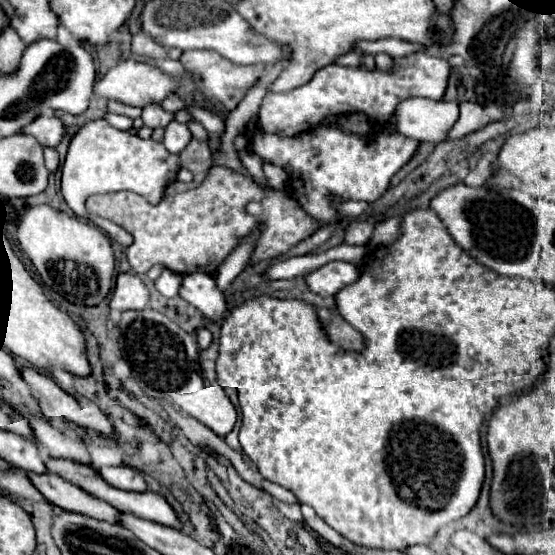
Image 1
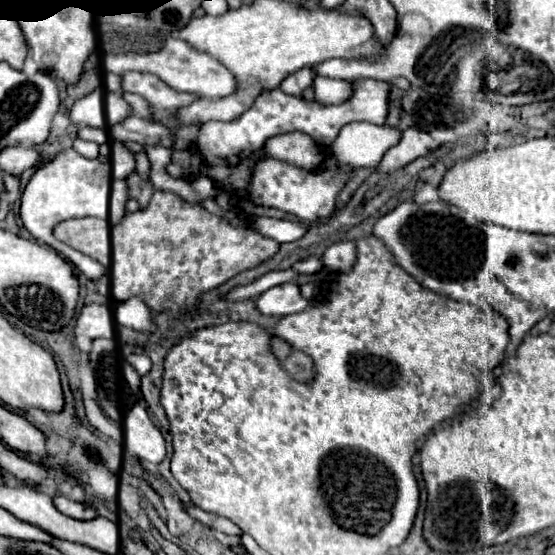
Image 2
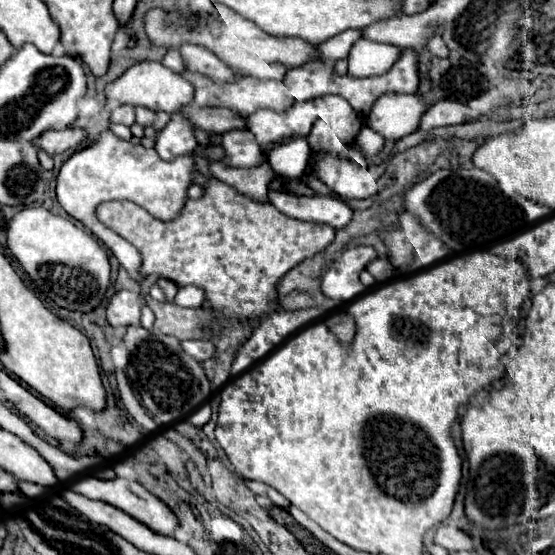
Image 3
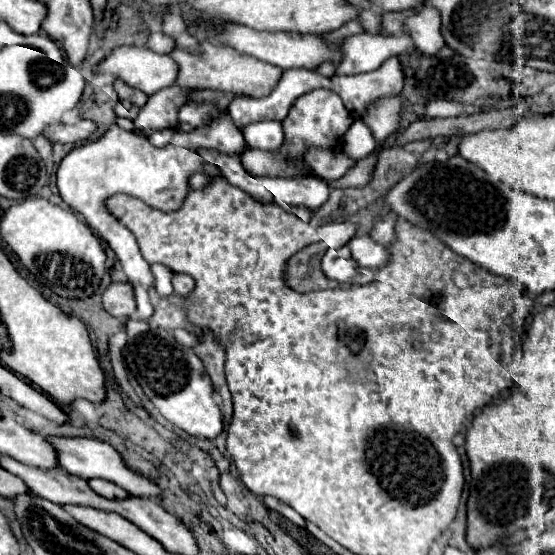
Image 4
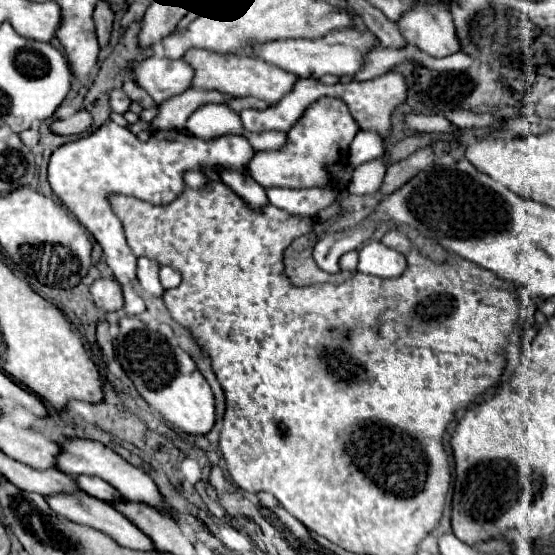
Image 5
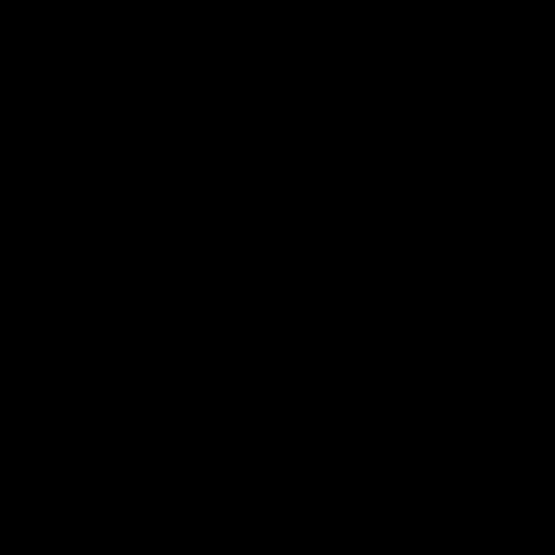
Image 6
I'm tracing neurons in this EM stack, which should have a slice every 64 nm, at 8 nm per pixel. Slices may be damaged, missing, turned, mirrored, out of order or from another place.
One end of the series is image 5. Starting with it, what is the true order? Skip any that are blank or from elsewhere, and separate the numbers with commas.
5, 4, 3, 2, 1

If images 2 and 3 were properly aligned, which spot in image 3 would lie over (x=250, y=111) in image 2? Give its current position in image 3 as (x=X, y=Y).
(x=289, y=76)

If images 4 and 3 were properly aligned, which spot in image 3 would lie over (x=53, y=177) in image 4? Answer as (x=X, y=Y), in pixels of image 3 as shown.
(x=52, y=183)

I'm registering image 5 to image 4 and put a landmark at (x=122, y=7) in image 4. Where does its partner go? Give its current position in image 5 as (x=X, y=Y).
(x=132, y=13)

